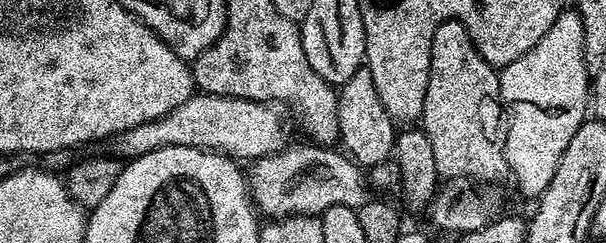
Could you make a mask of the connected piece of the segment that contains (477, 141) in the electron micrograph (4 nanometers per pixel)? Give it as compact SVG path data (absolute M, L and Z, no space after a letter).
M445 21L436 27L430 44L428 91L424 95L420 127L428 135L428 143L432 143L432 156L438 161L436 171L439 178L473 179L478 182L502 181L506 177L507 180L510 168L506 158L504 106L498 82L499 76L499 70L489 65L478 54L478 49L470 40L468 31L459 21Z

